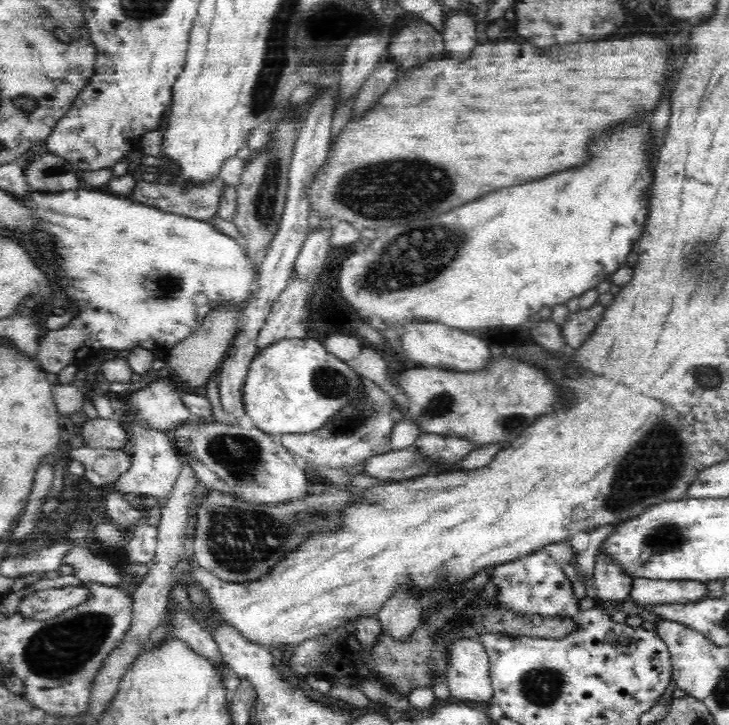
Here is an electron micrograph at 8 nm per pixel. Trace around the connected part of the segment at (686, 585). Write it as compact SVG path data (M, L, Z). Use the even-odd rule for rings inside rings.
M633 579L629 592L632 602L638 606L650 604L674 604L699 601L708 597L706 583L697 580L648 580Z

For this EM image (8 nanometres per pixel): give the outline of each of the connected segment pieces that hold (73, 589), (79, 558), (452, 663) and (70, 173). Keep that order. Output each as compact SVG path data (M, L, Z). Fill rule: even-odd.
M67 584L62 588L49 588L48 590L38 590L38 592L28 592L20 602L20 613L27 619L43 621L54 618L84 600L88 600L90 589Z
M88 546L72 548L64 556L63 564L73 567L73 574L84 584L98 582L118 586L122 582L128 582L128 578L122 576L122 572L118 570L118 567L106 563L106 560L95 557Z
M454 639L449 648L449 668L445 681L452 700L460 703L492 703L489 656L482 643L470 639Z
M46 142L36 144L30 149L32 157L23 157L22 173L32 191L66 192L80 189L80 175L74 164L50 154Z

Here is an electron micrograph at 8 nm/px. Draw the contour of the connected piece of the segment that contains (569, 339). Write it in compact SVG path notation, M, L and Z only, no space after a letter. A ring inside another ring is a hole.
M596 302L590 307L590 310L580 310L576 311L576 314L572 314L570 320L565 322L564 328L562 328L564 343L572 346L574 350L580 348L597 329L606 309L606 306Z

